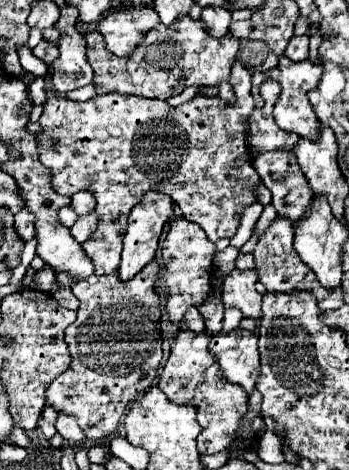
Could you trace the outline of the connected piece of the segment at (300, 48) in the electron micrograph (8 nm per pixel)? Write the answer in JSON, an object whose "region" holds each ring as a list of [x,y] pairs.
{"region":[[[302,35],[302,37],[294,37],[288,47],[286,47],[286,53],[284,53],[288,59],[292,61],[304,61],[308,57],[308,35]]]}

